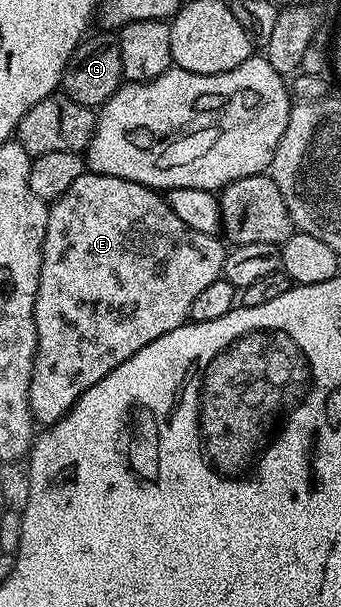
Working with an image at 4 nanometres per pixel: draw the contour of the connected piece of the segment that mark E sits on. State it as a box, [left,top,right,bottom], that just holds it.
[29,173,226,428]

